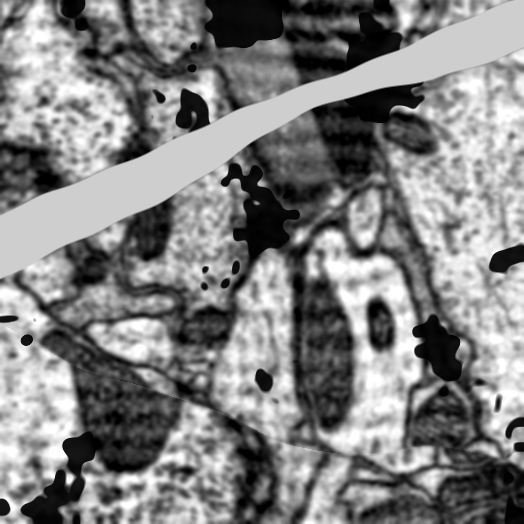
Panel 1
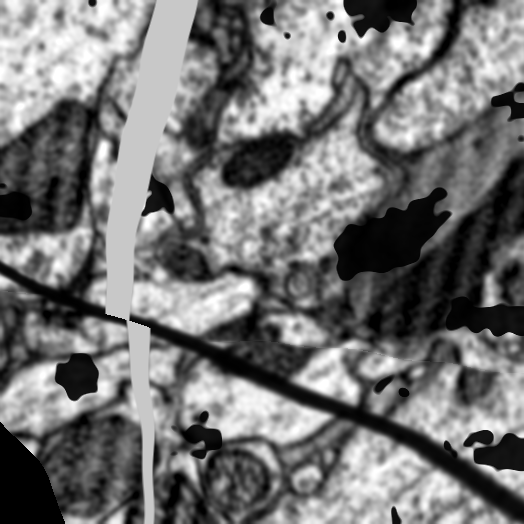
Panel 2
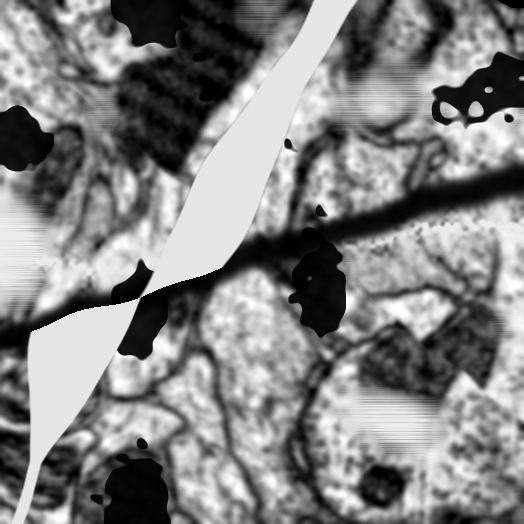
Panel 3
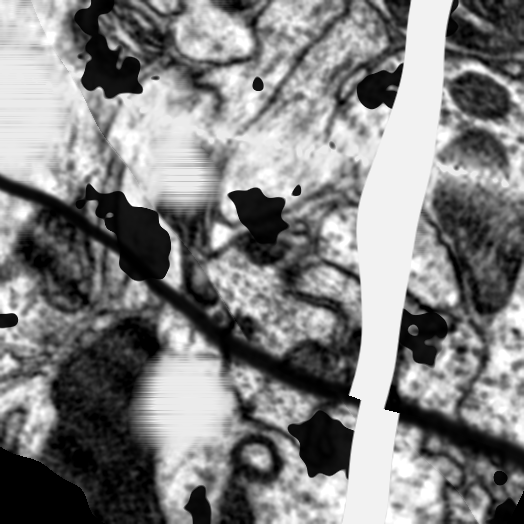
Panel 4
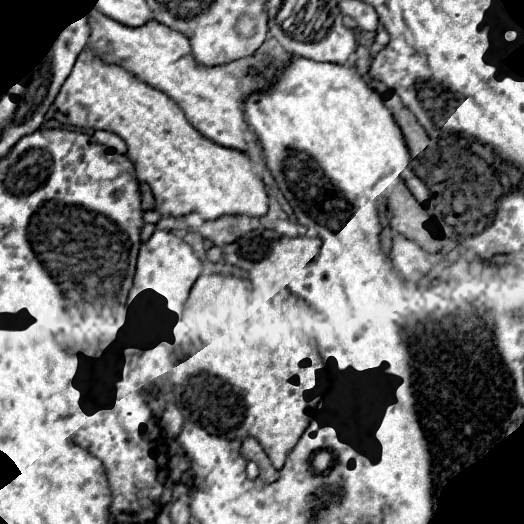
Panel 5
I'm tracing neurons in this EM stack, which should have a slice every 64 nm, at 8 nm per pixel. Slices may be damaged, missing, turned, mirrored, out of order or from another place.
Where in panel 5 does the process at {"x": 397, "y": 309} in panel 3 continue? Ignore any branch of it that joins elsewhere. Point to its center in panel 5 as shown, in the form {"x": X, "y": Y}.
{"x": 168, "y": 267}

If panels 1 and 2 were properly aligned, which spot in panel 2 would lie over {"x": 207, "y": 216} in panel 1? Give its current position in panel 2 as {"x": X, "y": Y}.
{"x": 276, "y": 213}

